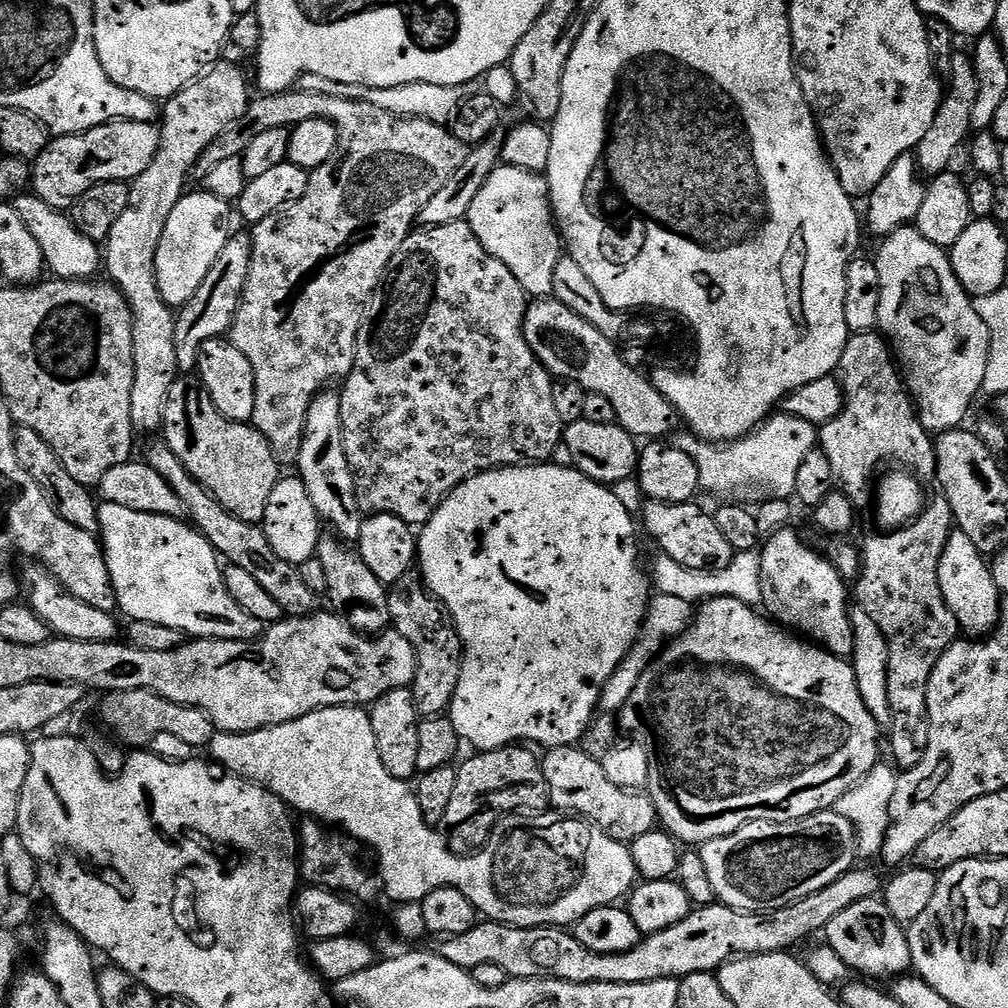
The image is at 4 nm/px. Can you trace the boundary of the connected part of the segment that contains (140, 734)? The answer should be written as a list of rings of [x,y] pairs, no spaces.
[[[150,690],[109,692],[101,700],[104,700],[100,704],[101,722],[113,732],[111,735],[121,745],[132,750],[147,749],[154,742],[154,738],[158,738],[158,734],[171,734],[188,743],[193,750],[207,749],[218,731],[202,709],[192,708],[189,704],[170,702]]]

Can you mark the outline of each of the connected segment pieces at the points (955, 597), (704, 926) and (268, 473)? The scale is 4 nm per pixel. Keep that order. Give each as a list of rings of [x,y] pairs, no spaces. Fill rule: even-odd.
[[[959,530],[953,531],[946,542],[946,550],[938,562],[938,582],[942,586],[942,598],[960,624],[961,633],[972,638],[984,638],[996,631],[1000,623],[1000,591],[992,577],[989,561]]]
[[[853,867],[851,872],[842,874],[830,882],[830,886],[822,886],[814,894],[802,898],[798,902],[788,904],[773,912],[740,912],[736,908],[730,908],[719,902],[705,904],[688,913],[688,917],[666,930],[645,935],[634,950],[628,950],[622,954],[594,954],[594,950],[586,950],[582,942],[571,931],[560,926],[546,928],[511,928],[508,924],[493,924],[491,922],[478,922],[466,934],[447,937],[438,951],[446,962],[454,962],[454,966],[471,970],[474,966],[493,964],[502,966],[509,978],[518,980],[561,980],[562,982],[578,982],[579,984],[641,984],[642,982],[654,982],[662,978],[680,980],[690,974],[702,974],[703,972],[716,972],[727,964],[729,960],[741,956],[757,956],[758,954],[770,954],[771,952],[787,952],[795,949],[795,944],[811,938],[815,932],[823,933],[842,910],[850,910],[854,902],[871,900],[879,897],[882,892],[882,876],[871,872],[868,868]]]
[[[184,374],[176,379],[174,386],[170,386],[170,394],[166,394],[164,403],[164,426],[162,429],[163,443],[168,445],[186,466],[191,476],[201,484],[230,514],[242,518],[242,522],[260,524],[266,514],[266,506],[270,502],[270,494],[274,486],[282,479],[282,465],[270,450],[270,442],[262,438],[262,434],[251,423],[239,424],[230,422],[218,414],[214,402],[210,402],[210,394],[200,385],[199,379],[192,374]]]

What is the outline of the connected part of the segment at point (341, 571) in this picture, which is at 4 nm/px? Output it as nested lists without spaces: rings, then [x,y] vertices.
[[[335,534],[321,535],[315,559],[322,562],[326,573],[327,603],[329,600],[333,604],[331,607],[348,621],[355,632],[379,634],[389,631],[392,619],[388,588],[382,582],[378,582],[378,578],[374,578],[370,566],[362,562],[359,551],[351,543],[341,540]]]

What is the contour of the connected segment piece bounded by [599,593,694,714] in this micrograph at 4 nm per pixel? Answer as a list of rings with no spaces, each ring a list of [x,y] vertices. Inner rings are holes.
[[[664,593],[653,595],[648,605],[648,612],[644,615],[644,624],[640,628],[640,636],[636,640],[636,645],[620,663],[618,670],[614,670],[610,682],[606,684],[603,694],[600,695],[599,711],[618,714],[622,710],[622,706],[626,706],[626,698],[630,698],[630,694],[634,694],[634,686],[638,686],[644,669],[652,663],[661,649],[688,629],[688,625],[692,623],[693,619],[694,604],[692,602]]]

